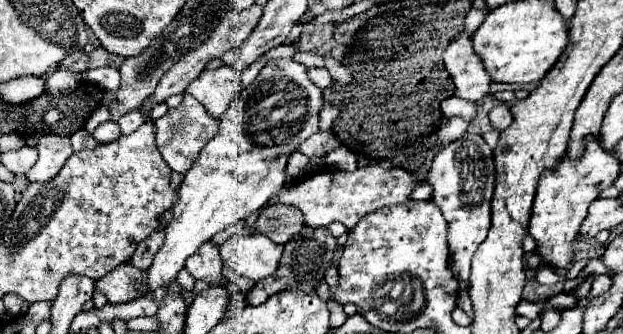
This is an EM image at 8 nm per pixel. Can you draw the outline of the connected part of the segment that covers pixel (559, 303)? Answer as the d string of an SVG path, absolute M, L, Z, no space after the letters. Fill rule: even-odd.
M566 292L553 296L549 299L549 303L557 309L571 309L578 306L578 300Z

